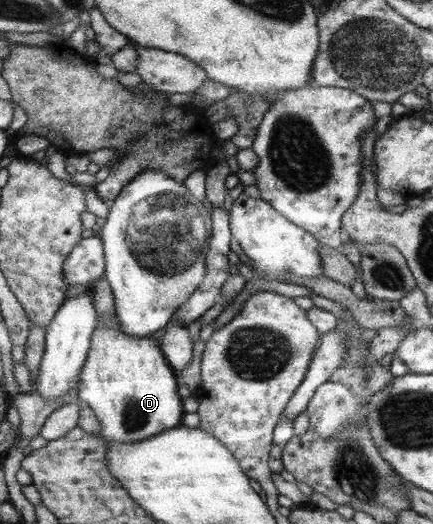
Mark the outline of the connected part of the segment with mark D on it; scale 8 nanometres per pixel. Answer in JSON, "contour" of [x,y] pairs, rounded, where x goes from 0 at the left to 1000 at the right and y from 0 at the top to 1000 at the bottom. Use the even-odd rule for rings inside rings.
{"contour":[[[268,601],[245,609],[222,609],[215,639],[208,639],[208,662],[196,691],[182,712],[180,756],[182,765],[208,777],[224,800],[229,830],[259,845],[309,845],[328,838],[351,836],[379,823],[406,817],[420,800],[416,758],[406,750],[406,723],[397,704],[388,700],[388,687],[374,681],[367,658],[358,658],[346,641],[300,643],[273,624]]]}

